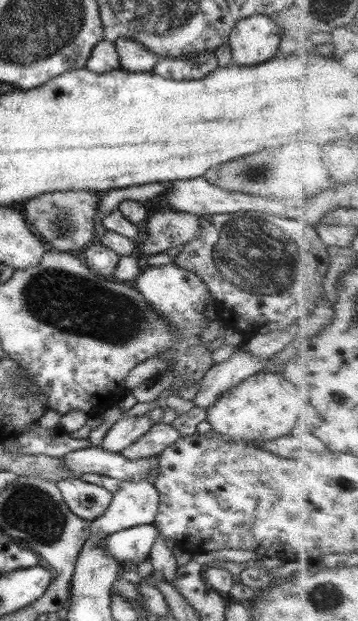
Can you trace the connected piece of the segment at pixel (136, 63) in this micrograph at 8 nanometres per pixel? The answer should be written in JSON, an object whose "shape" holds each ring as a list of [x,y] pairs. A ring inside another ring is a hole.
{"shape":[[[116,39],[114,48],[118,54],[118,68],[132,73],[151,72],[158,59],[142,44],[132,42],[130,39]]]}

